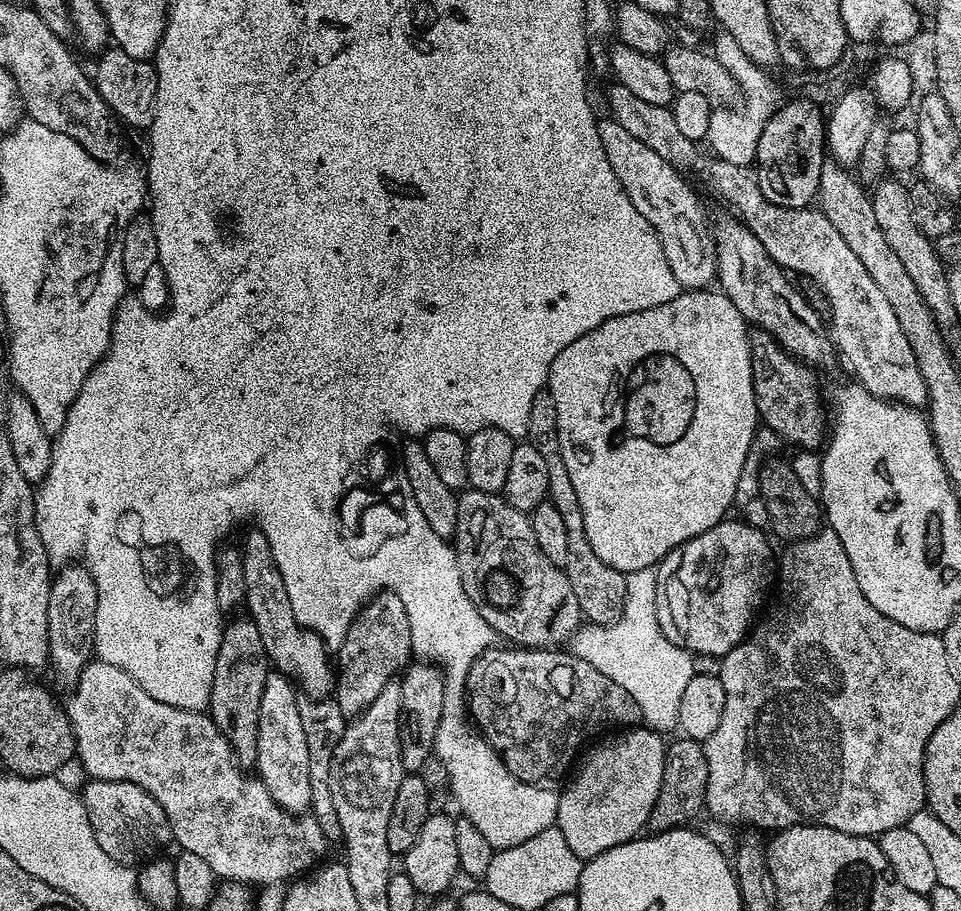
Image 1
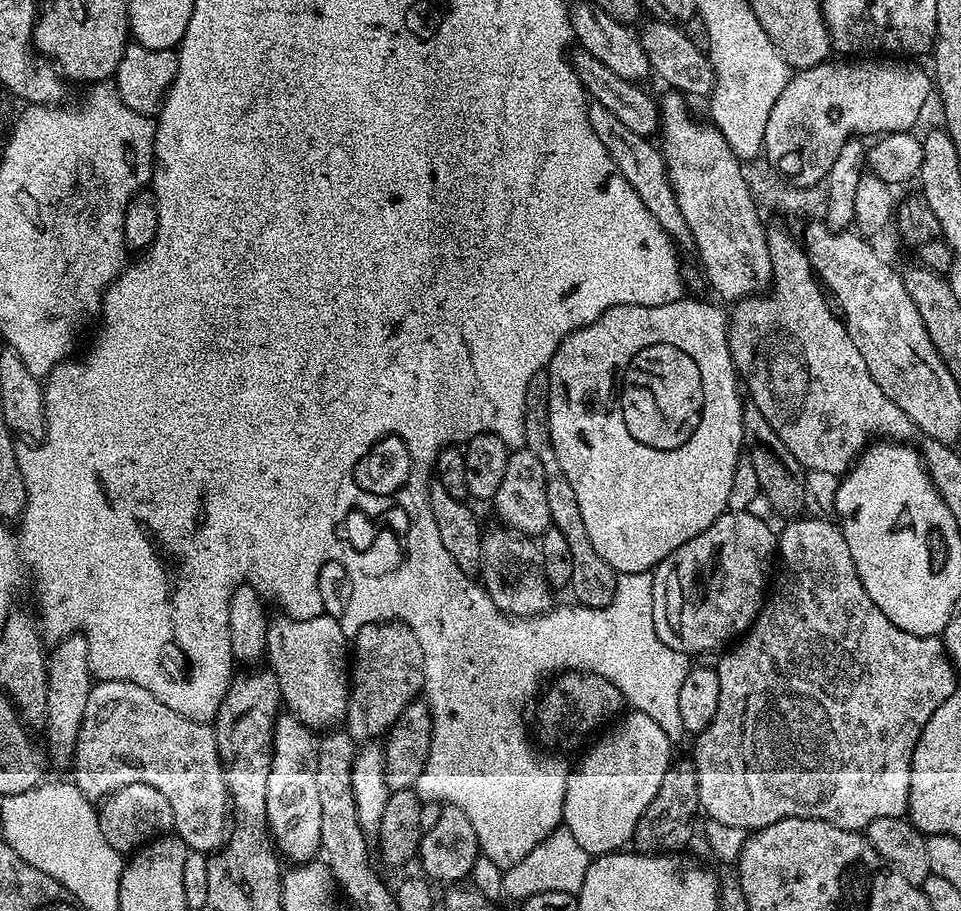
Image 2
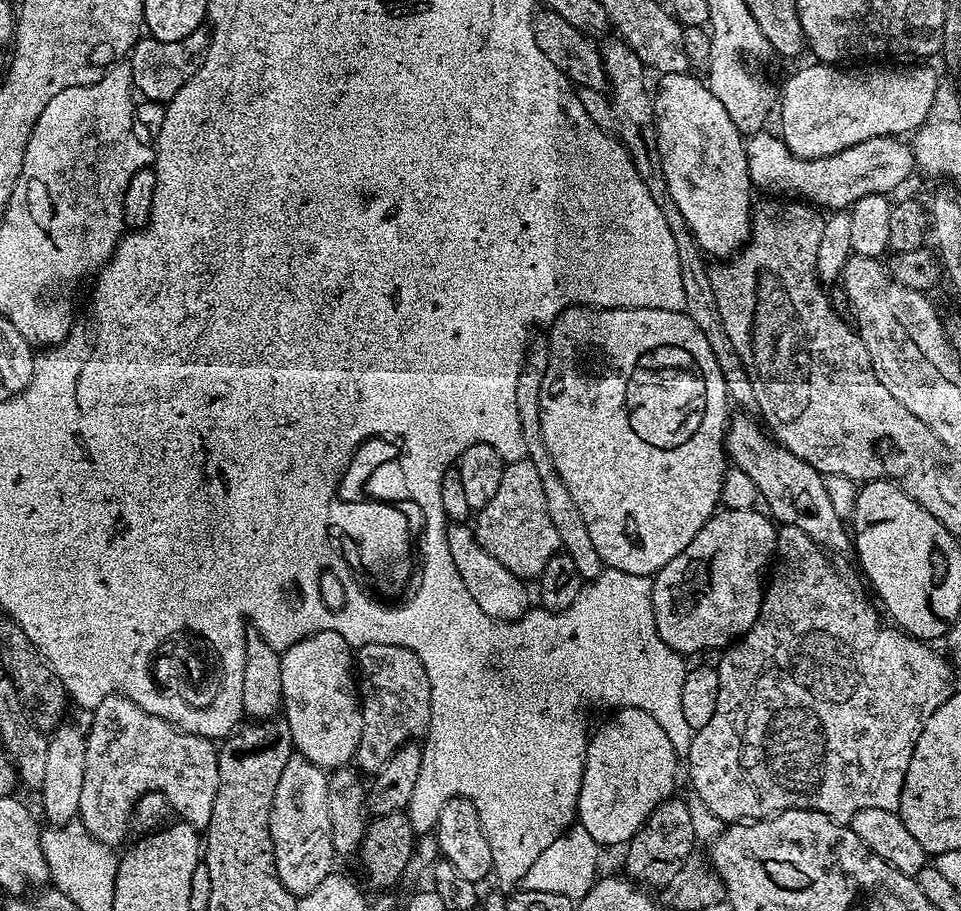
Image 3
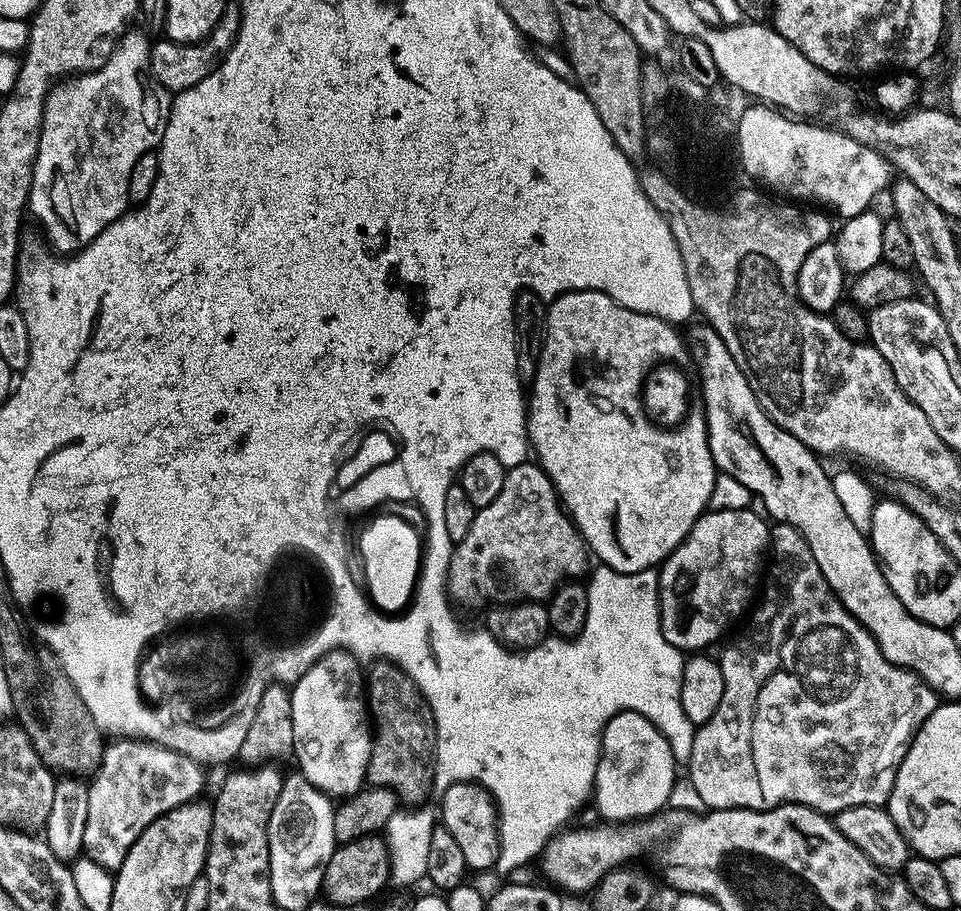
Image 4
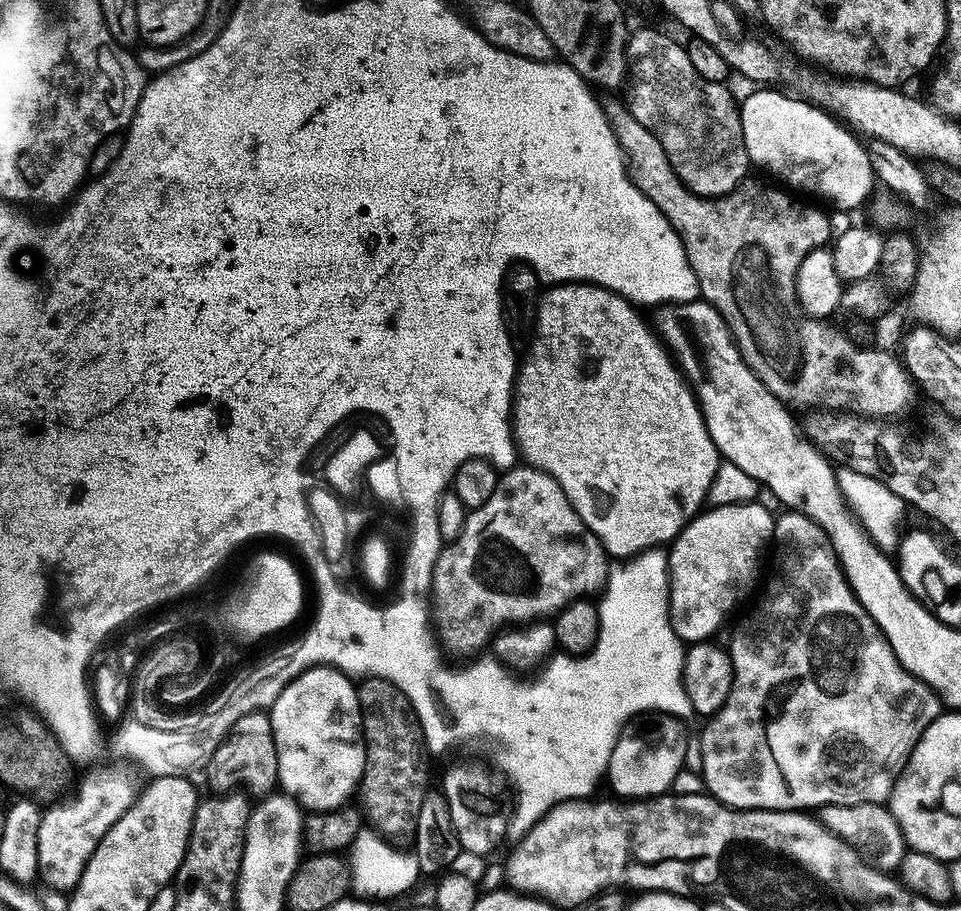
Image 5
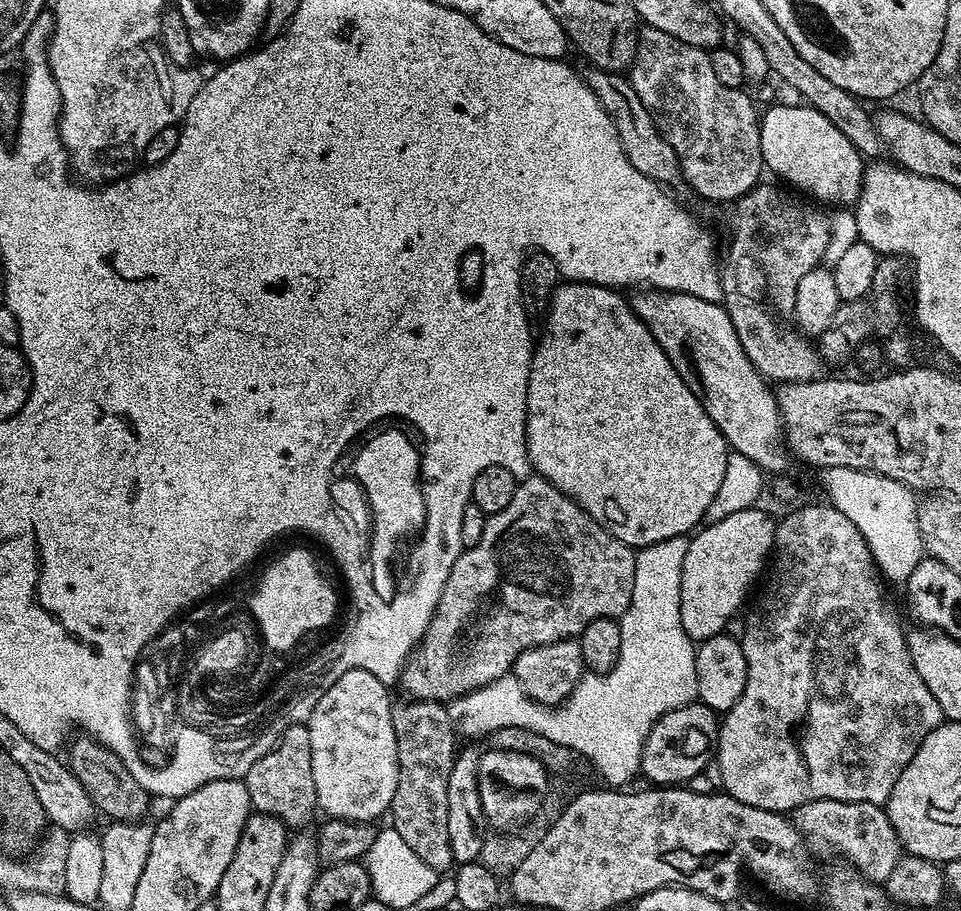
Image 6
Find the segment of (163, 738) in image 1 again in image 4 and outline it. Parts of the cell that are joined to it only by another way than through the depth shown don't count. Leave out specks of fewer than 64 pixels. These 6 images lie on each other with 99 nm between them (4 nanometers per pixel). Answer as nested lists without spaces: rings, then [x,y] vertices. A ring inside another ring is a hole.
[[[113,739],[111,743],[105,747],[102,758],[100,759],[100,764],[95,768],[94,775],[91,777],[93,780],[90,780],[90,783],[88,784],[89,809],[87,811],[85,833],[82,836],[83,855],[87,857],[87,859],[96,860],[103,864],[109,862],[108,860],[113,860],[113,863],[119,864],[124,858],[126,858],[126,854],[130,850],[132,843],[139,838],[139,835],[142,834],[142,832],[146,830],[152,822],[160,816],[163,816],[165,812],[170,812],[176,807],[181,807],[184,804],[190,804],[200,796],[199,792],[204,788],[204,772],[200,768],[203,767],[201,767],[197,761],[192,760],[188,756],[182,755],[180,752],[176,752],[169,746],[165,746],[163,743],[152,743],[148,740],[142,739]]]

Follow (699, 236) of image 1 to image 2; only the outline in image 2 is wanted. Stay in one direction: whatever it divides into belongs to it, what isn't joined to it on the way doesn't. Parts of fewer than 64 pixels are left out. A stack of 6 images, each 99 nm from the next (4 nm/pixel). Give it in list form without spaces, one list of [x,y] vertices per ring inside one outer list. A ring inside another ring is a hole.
[[[591,101],[588,106],[587,117],[590,119],[590,126],[593,127],[594,134],[601,139],[602,146],[606,147],[606,152],[610,154],[610,158],[613,158],[619,172],[637,191],[646,208],[650,210],[650,214],[655,216],[658,224],[666,230],[677,245],[689,245],[691,243],[691,231],[685,224],[684,216],[682,216],[675,200],[661,149],[651,139],[635,134],[634,130],[627,129],[601,103]]]

